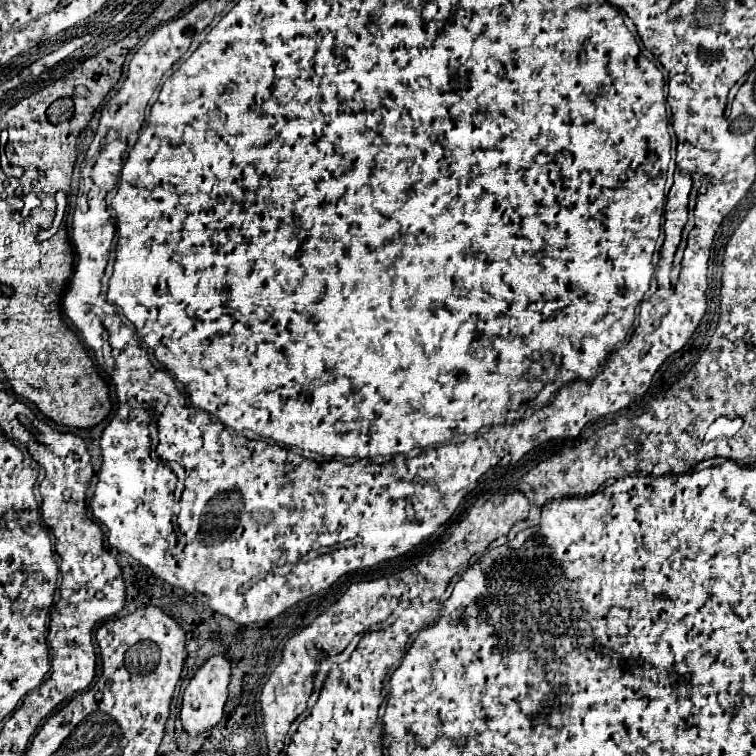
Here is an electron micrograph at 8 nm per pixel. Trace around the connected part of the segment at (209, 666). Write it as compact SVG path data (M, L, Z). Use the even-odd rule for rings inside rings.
M215 654L191 678L189 686L183 692L183 704L181 704L181 722L183 722L183 728L187 730L189 736L203 734L221 720L223 706L225 706L225 700L227 700L229 676L231 676L231 664L229 664L227 656Z

